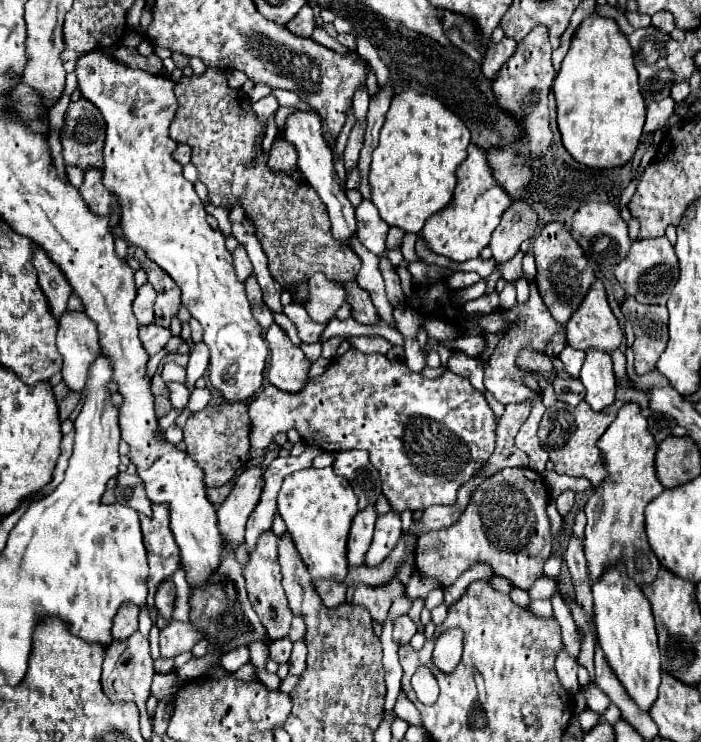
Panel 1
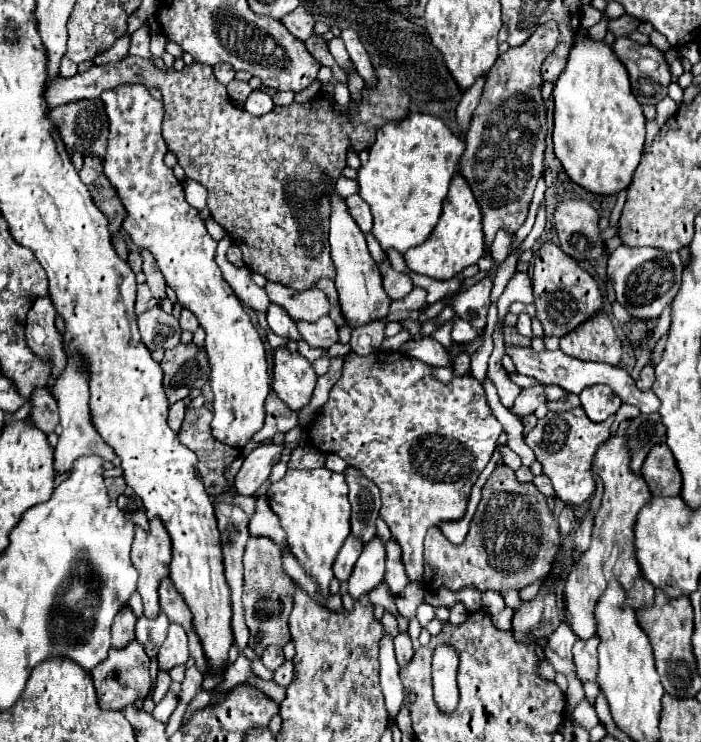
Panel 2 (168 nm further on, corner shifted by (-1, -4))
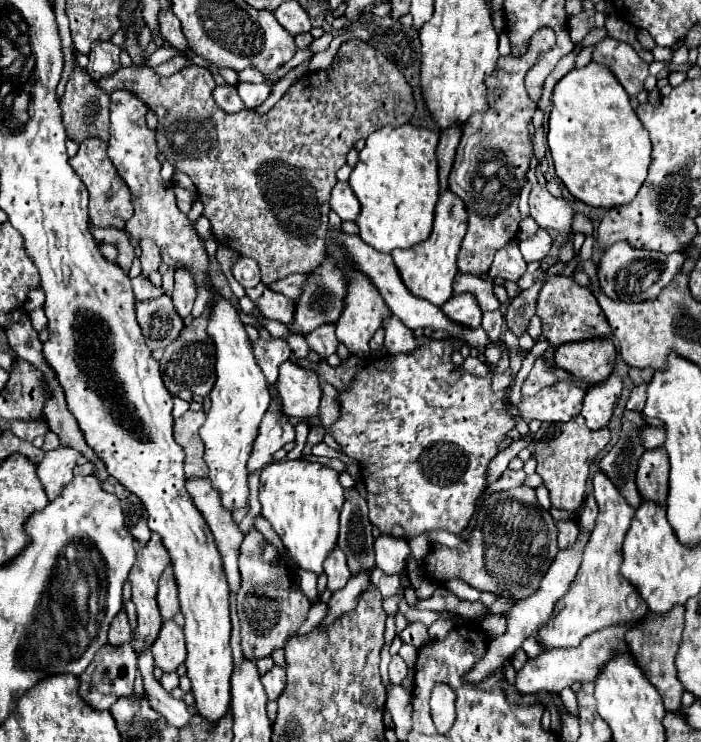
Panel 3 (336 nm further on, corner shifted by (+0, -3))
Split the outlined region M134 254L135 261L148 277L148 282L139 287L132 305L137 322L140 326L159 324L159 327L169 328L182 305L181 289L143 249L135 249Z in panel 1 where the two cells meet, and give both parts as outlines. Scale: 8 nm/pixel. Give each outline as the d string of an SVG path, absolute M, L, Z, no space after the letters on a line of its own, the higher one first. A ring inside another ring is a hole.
M135 249L135 261L141 265L141 269L147 273L148 282L156 291L154 304L154 324L159 327L169 328L171 319L178 317L179 307L181 307L181 289L170 275L161 267L157 266L143 249Z
M149 282L139 287L137 296L132 305L133 313L140 326L152 325L155 321L154 304L156 300L156 291Z

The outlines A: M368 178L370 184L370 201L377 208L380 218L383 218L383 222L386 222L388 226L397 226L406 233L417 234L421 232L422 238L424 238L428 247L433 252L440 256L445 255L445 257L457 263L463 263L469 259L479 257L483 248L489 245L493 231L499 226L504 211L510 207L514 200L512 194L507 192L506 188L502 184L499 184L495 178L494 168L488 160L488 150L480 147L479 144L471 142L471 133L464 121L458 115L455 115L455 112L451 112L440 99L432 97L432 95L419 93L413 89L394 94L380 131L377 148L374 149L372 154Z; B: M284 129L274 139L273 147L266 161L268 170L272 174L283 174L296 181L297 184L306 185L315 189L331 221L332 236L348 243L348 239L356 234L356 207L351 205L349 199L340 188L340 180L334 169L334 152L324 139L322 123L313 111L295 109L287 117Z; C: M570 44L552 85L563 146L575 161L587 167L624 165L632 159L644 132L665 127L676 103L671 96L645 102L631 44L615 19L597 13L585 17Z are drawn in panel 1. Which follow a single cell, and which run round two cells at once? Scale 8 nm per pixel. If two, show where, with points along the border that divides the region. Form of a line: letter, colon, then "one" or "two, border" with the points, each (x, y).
A: two, border (471, 142), (465, 158), (454, 170), (456, 181), (452, 199), (424, 223), (421, 232)
B: two, border (280, 133), (294, 144), (298, 154), (298, 169), (305, 177), (307, 183)
C: two, border (647, 103), (645, 105), (644, 131)

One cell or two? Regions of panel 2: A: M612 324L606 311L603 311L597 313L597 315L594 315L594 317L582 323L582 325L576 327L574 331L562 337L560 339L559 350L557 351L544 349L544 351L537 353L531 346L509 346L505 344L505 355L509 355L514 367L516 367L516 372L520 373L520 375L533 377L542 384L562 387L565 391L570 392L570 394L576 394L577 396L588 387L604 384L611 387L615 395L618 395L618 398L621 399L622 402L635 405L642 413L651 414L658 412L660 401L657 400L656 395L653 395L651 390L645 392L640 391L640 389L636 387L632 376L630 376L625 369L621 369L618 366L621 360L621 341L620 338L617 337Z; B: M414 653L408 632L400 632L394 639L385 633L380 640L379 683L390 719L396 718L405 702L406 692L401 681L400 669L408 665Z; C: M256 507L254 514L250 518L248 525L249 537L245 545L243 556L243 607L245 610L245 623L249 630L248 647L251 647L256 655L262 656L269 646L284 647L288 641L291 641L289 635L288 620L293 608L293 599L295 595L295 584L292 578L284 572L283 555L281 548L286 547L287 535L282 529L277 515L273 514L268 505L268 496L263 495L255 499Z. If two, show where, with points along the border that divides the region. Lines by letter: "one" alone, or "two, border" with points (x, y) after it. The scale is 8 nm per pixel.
A: two, border (558, 350), (582, 360), (607, 362), (617, 366)
B: two, border (393, 639), (392, 645), (395, 660), (400, 668)
C: two, border (251, 536), (269, 537), (281, 547)

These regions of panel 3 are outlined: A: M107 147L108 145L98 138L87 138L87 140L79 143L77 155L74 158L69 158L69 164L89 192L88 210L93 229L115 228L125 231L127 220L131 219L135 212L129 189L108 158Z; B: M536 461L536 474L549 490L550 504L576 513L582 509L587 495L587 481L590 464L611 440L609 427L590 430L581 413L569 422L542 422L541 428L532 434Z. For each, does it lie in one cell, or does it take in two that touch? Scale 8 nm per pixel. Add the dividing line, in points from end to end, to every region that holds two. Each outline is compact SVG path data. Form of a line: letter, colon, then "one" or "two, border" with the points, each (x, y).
A: one
B: one

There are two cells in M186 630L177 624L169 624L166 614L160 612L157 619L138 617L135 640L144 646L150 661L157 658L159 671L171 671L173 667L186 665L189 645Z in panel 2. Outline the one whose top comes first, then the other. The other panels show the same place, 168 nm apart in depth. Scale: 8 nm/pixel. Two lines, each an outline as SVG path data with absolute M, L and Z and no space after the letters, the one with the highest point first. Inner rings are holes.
M160 612L157 619L138 617L135 625L135 640L144 646L150 661L157 658L162 642L166 640L169 629L168 617Z
M169 624L167 637L158 650L159 671L171 671L173 667L186 665L189 658L189 645L186 630L177 624Z

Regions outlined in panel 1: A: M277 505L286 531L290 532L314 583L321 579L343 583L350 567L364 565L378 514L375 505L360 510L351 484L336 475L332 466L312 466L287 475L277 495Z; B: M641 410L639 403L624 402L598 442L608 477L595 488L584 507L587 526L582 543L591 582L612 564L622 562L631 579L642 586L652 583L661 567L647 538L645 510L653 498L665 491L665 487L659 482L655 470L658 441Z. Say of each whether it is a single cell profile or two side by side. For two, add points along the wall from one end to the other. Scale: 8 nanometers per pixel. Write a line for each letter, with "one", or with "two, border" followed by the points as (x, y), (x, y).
A: two, border (359, 509), (352, 519), (346, 543), (347, 559), (350, 566)
B: one

